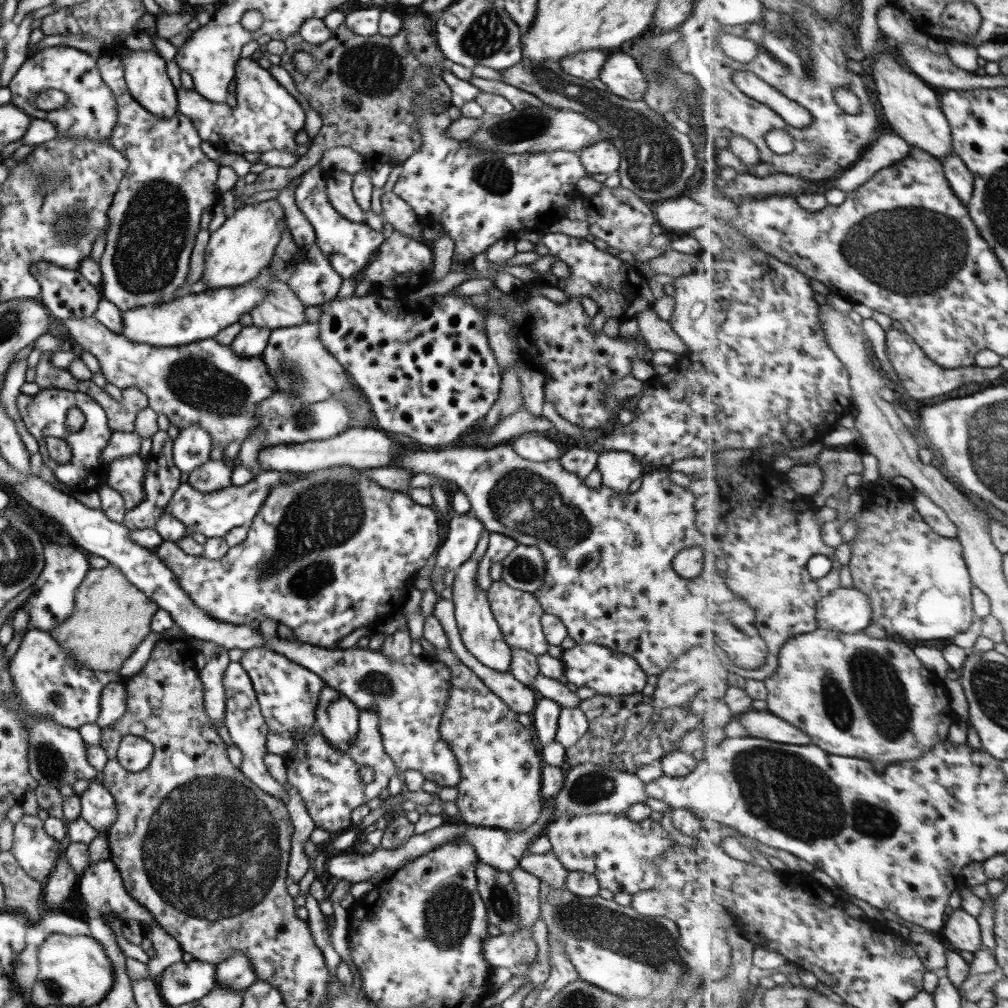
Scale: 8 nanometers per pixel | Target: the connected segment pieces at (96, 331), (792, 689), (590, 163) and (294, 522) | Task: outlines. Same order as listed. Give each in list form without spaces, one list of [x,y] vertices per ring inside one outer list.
[[[95,317],[64,319],[65,327],[82,349],[98,359],[101,373],[107,382],[120,389],[135,386],[148,398],[148,407],[156,415],[164,415],[179,429],[191,424],[201,426],[211,436],[213,448],[224,448],[233,442],[244,442],[259,425],[256,405],[273,396],[277,390],[275,378],[270,374],[261,357],[239,357],[230,346],[222,346],[214,339],[205,339],[178,347],[152,347],[128,341],[124,336],[111,332]]]
[[[819,628],[814,633],[798,635],[789,640],[781,652],[781,667],[768,680],[765,680],[769,686],[768,710],[778,716],[784,717],[788,722],[795,724],[798,728],[805,730],[814,742],[814,745],[826,748],[828,752],[840,754],[840,756],[854,756],[854,758],[864,758],[870,760],[876,765],[876,769],[886,771],[886,768],[894,763],[900,763],[902,760],[912,761],[922,759],[926,753],[934,751],[940,743],[951,738],[952,727],[959,722],[959,716],[956,710],[952,708],[952,700],[948,695],[948,689],[945,687],[943,678],[939,678],[936,672],[928,670],[928,667],[916,656],[916,651],[912,646],[906,646],[906,642],[894,638],[874,639],[868,636],[866,631],[856,634],[847,632],[838,632]]]
[[[610,140],[592,143],[576,153],[587,173],[608,174],[619,170],[621,151]]]
[[[348,465],[306,474],[306,476],[300,478],[300,482],[295,480],[288,484],[273,486],[265,503],[259,508],[258,514],[249,525],[247,537],[243,542],[238,546],[229,548],[228,553],[219,559],[209,559],[204,555],[192,556],[186,554],[176,546],[176,543],[169,541],[164,541],[154,552],[163,564],[173,572],[179,587],[186,592],[196,606],[199,606],[212,618],[217,618],[220,622],[227,622],[228,624],[241,624],[252,630],[257,630],[261,622],[269,618],[279,624],[286,624],[288,628],[293,630],[295,638],[300,642],[329,649],[339,648],[336,647],[337,642],[348,634],[352,634],[354,630],[358,630],[362,626],[381,625],[392,614],[400,613],[413,585],[414,575],[426,564],[426,560],[439,548],[440,544],[438,511],[435,507],[418,505],[412,497],[402,493],[402,491],[382,488],[376,482],[365,478],[358,468]]]

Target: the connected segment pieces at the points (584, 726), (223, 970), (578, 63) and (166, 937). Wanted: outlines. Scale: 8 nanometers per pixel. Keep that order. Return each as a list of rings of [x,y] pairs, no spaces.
[[[561,707],[555,741],[562,744],[564,749],[574,747],[574,744],[586,734],[588,727],[588,719],[580,707]]]
[[[235,952],[234,956],[217,963],[216,984],[223,988],[243,992],[256,981],[257,976],[245,952]]]
[[[583,50],[571,54],[559,62],[559,66],[566,74],[584,80],[596,80],[608,57],[607,51]]]
[[[148,924],[148,929],[155,950],[155,957],[150,958],[147,967],[152,980],[157,982],[167,966],[181,961],[183,950],[180,943],[160,925],[149,926]]]

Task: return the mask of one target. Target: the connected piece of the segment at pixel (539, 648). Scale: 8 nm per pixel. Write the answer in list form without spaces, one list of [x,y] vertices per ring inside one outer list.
[[[502,579],[492,580],[485,593],[490,601],[492,612],[495,613],[499,629],[504,635],[504,640],[511,649],[521,648],[537,657],[547,653],[549,644],[541,627],[541,618],[545,612],[533,593],[512,588]]]

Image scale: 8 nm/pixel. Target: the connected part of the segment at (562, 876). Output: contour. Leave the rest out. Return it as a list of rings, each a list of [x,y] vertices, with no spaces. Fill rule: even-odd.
[[[552,849],[545,853],[524,854],[519,860],[519,867],[540,881],[547,882],[552,891],[566,889],[569,870],[560,862]]]

